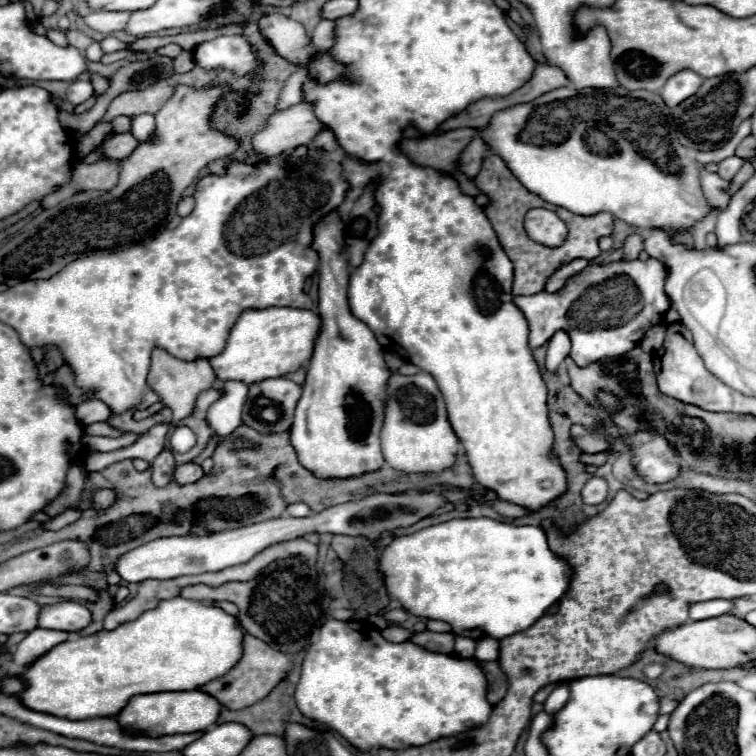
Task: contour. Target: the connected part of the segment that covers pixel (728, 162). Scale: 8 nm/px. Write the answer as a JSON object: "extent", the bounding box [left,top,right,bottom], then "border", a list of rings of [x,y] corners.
{"extent":[718,155,750,181],"border":[[[734,155],[734,157],[728,157],[728,159],[724,159],[724,161],[718,163],[718,175],[720,175],[722,179],[730,181],[746,161],[750,161],[750,159],[740,159],[740,157],[736,157],[736,155]]]}

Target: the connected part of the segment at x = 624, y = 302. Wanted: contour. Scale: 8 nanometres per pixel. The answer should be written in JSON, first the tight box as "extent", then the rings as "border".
{"extent":[514,257,670,367],"border":[[[652,257],[646,261],[620,259],[606,265],[590,263],[584,271],[572,275],[560,291],[518,295],[514,303],[528,319],[532,349],[542,347],[556,331],[566,331],[571,341],[570,357],[576,365],[586,367],[594,361],[628,353],[654,323],[664,319],[664,313],[670,309],[670,301],[664,293],[664,277],[664,265]]]}

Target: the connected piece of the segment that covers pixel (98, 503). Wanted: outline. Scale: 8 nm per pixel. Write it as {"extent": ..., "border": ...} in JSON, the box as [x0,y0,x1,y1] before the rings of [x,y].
{"extent":[92,489,116,509],"border":[[[96,489],[92,493],[92,507],[96,509],[108,509],[112,501],[116,501],[116,493],[112,489]]]}

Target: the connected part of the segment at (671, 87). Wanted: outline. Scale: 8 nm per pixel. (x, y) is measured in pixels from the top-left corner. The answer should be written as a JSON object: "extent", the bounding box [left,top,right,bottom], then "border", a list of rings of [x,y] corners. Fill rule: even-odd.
{"extent":[660,71,702,107],"border":[[[680,71],[676,73],[676,77],[670,77],[664,85],[664,89],[660,91],[660,97],[664,99],[664,103],[668,107],[676,107],[678,103],[682,103],[684,99],[692,97],[700,85],[702,85],[702,77],[698,73],[692,71]]]}

